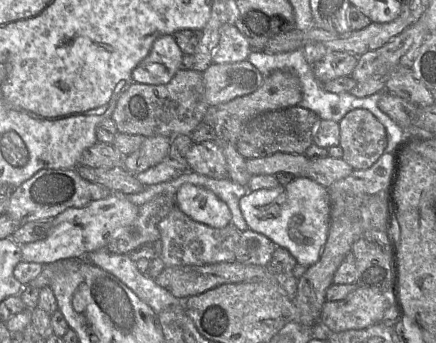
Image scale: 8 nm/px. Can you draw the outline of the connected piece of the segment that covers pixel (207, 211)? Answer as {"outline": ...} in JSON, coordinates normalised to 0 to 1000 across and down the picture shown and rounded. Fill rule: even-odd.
{"outline":[[[420,536],[404,560],[401,595],[438,638],[489,665],[514,665],[532,647],[523,598],[461,542]]]}

